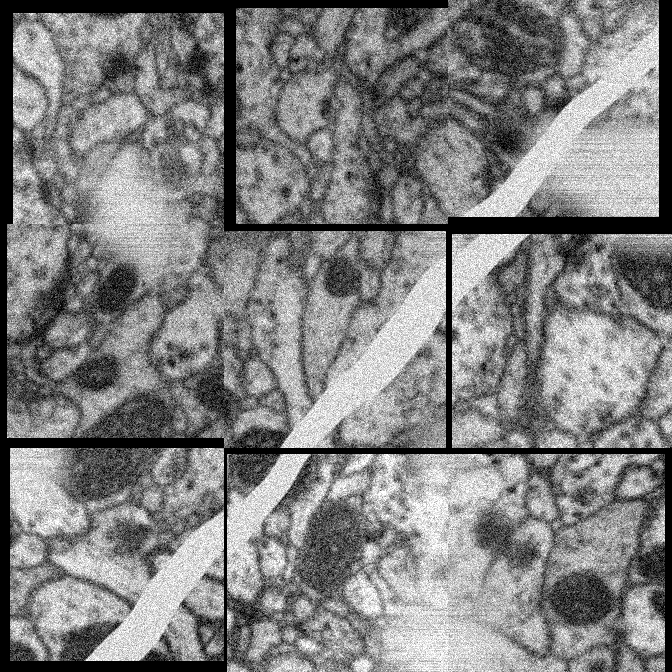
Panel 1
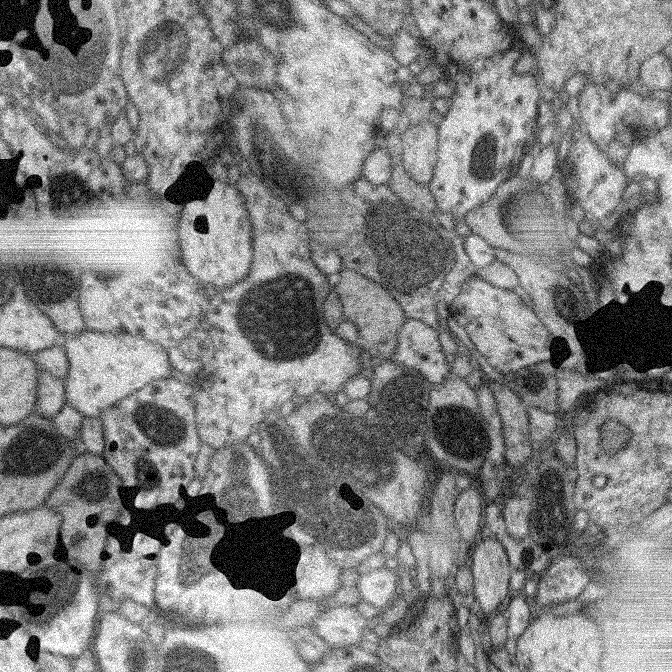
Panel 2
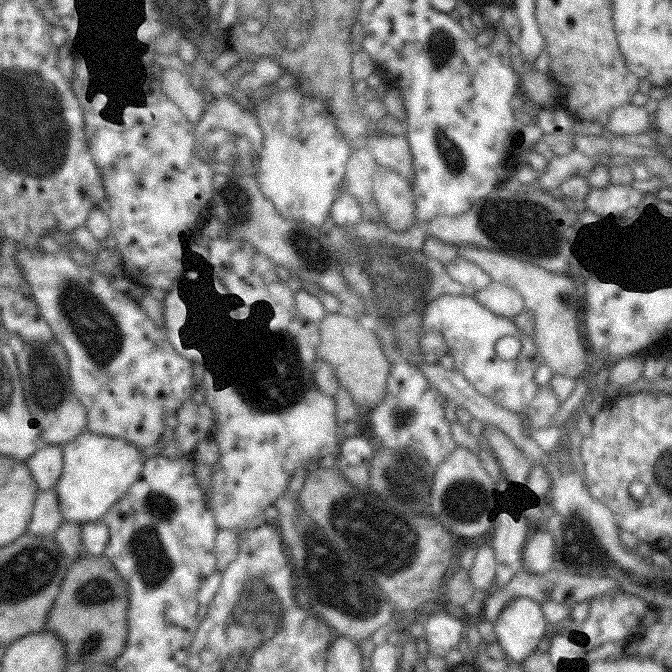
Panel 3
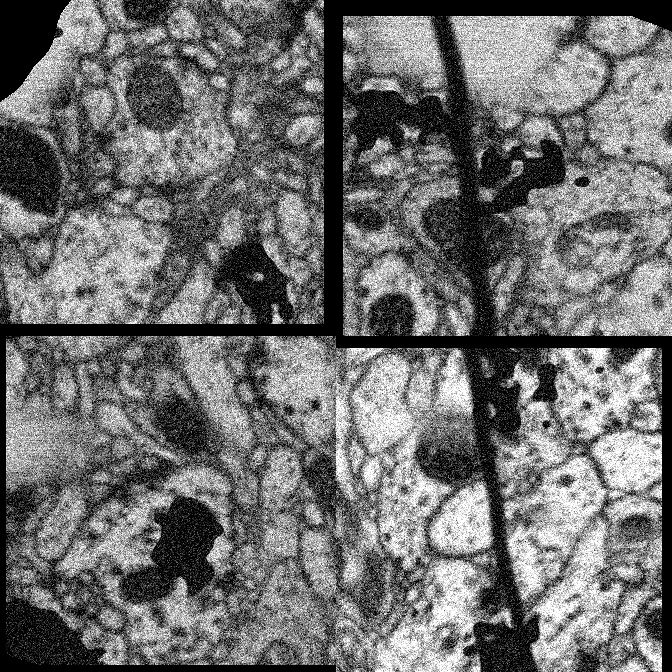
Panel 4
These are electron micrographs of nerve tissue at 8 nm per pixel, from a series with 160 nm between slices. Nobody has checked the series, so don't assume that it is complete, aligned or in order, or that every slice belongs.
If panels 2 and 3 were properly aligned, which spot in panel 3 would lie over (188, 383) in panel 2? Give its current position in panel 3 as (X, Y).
(195, 454)

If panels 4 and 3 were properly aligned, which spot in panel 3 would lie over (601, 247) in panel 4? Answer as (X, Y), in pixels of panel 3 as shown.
(233, 633)

